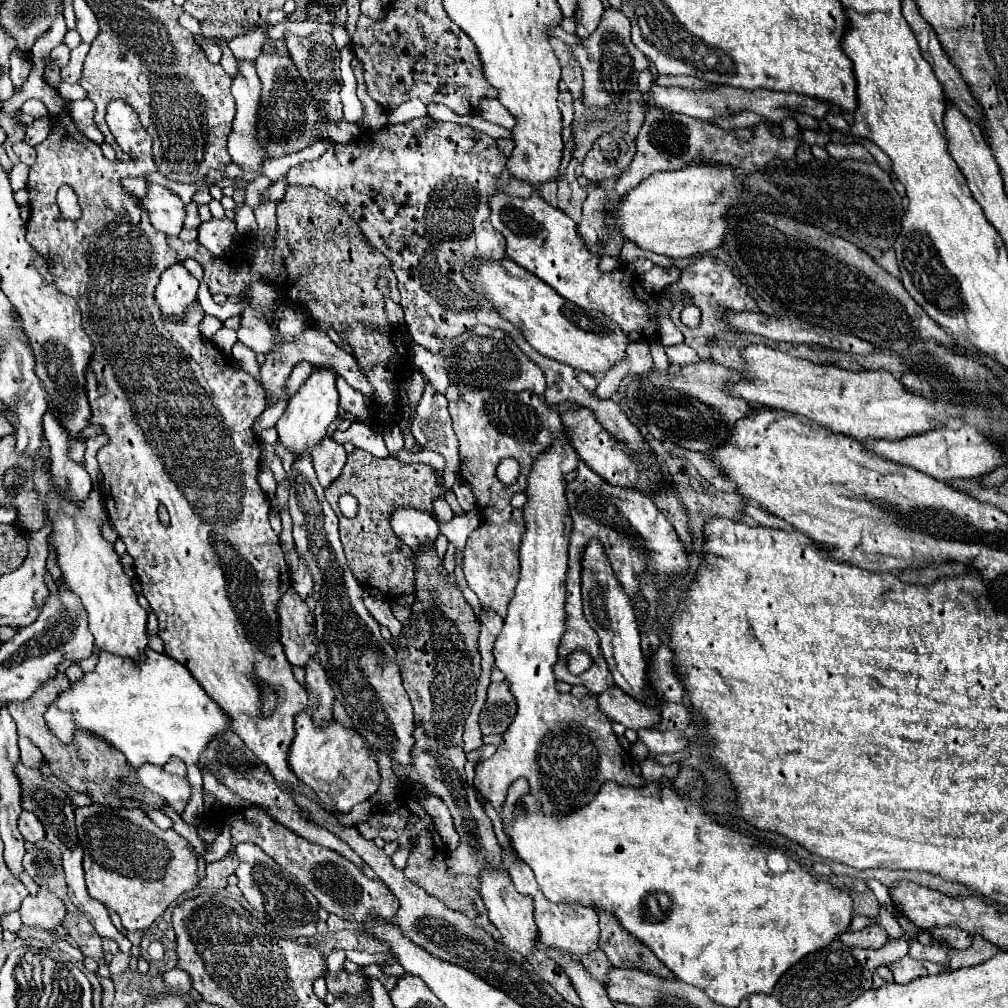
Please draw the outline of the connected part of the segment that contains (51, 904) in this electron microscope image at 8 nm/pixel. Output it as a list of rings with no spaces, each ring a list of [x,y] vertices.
[[[39,885],[37,895],[29,895],[23,899],[19,913],[23,925],[55,931],[65,923],[67,909],[65,903],[57,895],[53,895],[53,891],[49,891],[49,887]]]

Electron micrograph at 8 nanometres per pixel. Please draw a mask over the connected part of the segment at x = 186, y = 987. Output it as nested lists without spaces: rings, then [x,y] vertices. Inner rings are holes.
[[[171,969],[171,971],[167,971],[165,975],[165,981],[167,981],[167,985],[173,989],[173,991],[177,991],[177,993],[187,993],[187,991],[191,991],[191,979],[189,979],[189,973],[187,971],[181,971],[181,969]]]

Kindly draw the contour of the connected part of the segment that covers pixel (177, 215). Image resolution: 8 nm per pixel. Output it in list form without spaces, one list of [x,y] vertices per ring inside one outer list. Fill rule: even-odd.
[[[147,183],[147,195],[139,197],[137,205],[147,213],[151,225],[165,235],[179,235],[185,219],[185,205],[171,189]]]

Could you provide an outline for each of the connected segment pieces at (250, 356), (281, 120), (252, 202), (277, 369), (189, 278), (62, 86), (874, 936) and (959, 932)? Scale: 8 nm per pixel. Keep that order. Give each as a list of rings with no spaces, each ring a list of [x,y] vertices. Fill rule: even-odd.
[[[237,341],[237,343],[233,345],[231,355],[233,355],[233,359],[239,363],[239,367],[241,367],[243,371],[247,371],[249,375],[253,375],[253,377],[257,379],[257,383],[261,383],[261,377],[259,377],[259,363],[257,363],[257,359],[255,359],[255,353],[253,353],[249,347],[245,347],[243,343]]]
[[[275,51],[261,53],[255,61],[255,67],[263,85],[263,95],[257,115],[259,117],[257,131],[259,131],[259,141],[267,149],[267,159],[283,157],[299,149],[305,149],[311,143],[315,143],[317,137],[329,137],[335,143],[349,143],[361,133],[357,123],[349,123],[345,119],[341,119],[339,123],[327,123],[321,119],[317,103],[305,89],[305,83],[289,55],[279,57]]]
[[[259,175],[255,181],[251,181],[245,189],[245,203],[255,209],[257,203],[261,203],[261,195],[269,189],[269,183],[271,183],[271,179],[265,175]]]
[[[309,325],[309,327],[305,327],[303,333],[299,333],[299,335],[295,335],[295,337],[287,337],[287,335],[283,335],[281,331],[277,331],[277,339],[279,339],[279,349],[267,353],[267,355],[265,355],[265,361],[263,361],[263,365],[261,365],[263,387],[271,393],[269,397],[271,397],[273,403],[277,403],[277,397],[283,395],[283,393],[279,393],[279,387],[285,385],[285,379],[289,377],[291,369],[301,361],[308,361],[313,366],[333,367],[353,389],[357,389],[357,391],[361,391],[365,397],[373,399],[373,403],[375,403],[375,407],[377,407],[377,395],[373,395],[373,385],[367,383],[363,371],[359,369],[357,359],[355,359],[351,353],[347,353],[347,351],[339,349],[337,345],[333,345],[333,341],[329,339],[327,333],[321,333],[321,331],[317,331],[313,325]]]
[[[175,263],[163,271],[159,285],[155,287],[155,301],[159,303],[161,313],[175,323],[181,321],[187,307],[197,301],[197,289],[199,281],[181,263]]]
[[[59,83],[59,85],[55,85],[55,91],[59,93],[59,97],[61,99],[65,99],[65,101],[77,101],[77,99],[83,99],[85,97],[85,91],[75,83],[75,85],[69,85],[69,83]]]
[[[877,923],[861,929],[861,931],[847,931],[839,937],[845,945],[851,947],[869,947],[869,949],[879,949],[887,943],[887,931],[883,927],[879,927]]]
[[[957,927],[935,929],[935,931],[931,931],[931,937],[933,937],[933,941],[947,939],[953,949],[967,949],[971,945],[971,935],[965,933],[963,929],[957,929]]]

